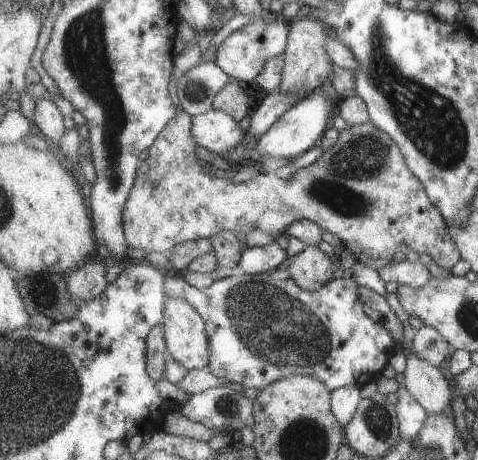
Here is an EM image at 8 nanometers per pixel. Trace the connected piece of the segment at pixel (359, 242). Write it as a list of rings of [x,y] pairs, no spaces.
[[[179,107],[179,112],[169,121],[169,124],[165,126],[163,132],[161,132],[157,140],[151,145],[148,157],[142,161],[142,165],[138,170],[135,186],[133,186],[130,192],[129,200],[125,203],[124,229],[129,246],[144,250],[145,253],[163,252],[167,254],[168,250],[176,247],[179,243],[208,239],[210,236],[215,236],[217,232],[221,232],[221,230],[231,230],[238,237],[241,237],[246,233],[249,234],[249,232],[255,230],[255,228],[259,228],[265,233],[271,236],[277,236],[280,239],[280,232],[287,229],[291,223],[296,222],[296,220],[311,219],[324,231],[336,234],[343,242],[345,248],[356,256],[358,262],[378,272],[385,265],[392,262],[393,256],[400,251],[399,248],[401,248],[401,244],[407,245],[408,249],[411,248],[419,255],[428,254],[433,258],[433,262],[449,271],[451,271],[462,259],[461,251],[450,235],[450,228],[446,218],[441,214],[437,205],[431,200],[421,179],[412,171],[412,168],[409,168],[408,161],[401,150],[400,144],[397,144],[397,141],[393,140],[392,136],[388,136],[388,132],[381,130],[373,121],[360,125],[350,125],[350,127],[340,131],[339,138],[332,147],[324,151],[314,163],[302,169],[293,170],[292,175],[286,180],[276,176],[275,171],[253,176],[248,181],[237,184],[231,184],[229,179],[222,179],[220,177],[215,178],[211,176],[211,174],[208,174],[207,165],[197,156],[197,145],[198,142],[192,133],[192,116],[185,109]]]

